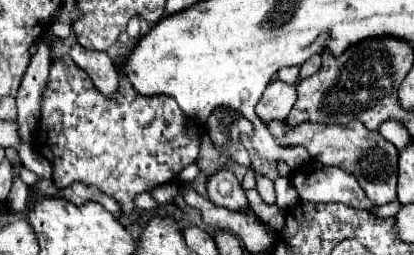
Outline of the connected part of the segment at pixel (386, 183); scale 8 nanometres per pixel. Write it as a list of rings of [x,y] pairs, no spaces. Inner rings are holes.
[[[271,122],[269,132],[281,140],[285,146],[305,146],[311,154],[311,158],[317,158],[321,164],[327,166],[341,166],[347,172],[353,172],[361,188],[367,192],[367,196],[381,204],[389,204],[397,198],[395,186],[397,186],[397,148],[389,144],[379,132],[367,130],[361,122],[351,122],[347,126],[335,126],[335,124],[299,124],[293,130],[285,128],[285,122]]]

